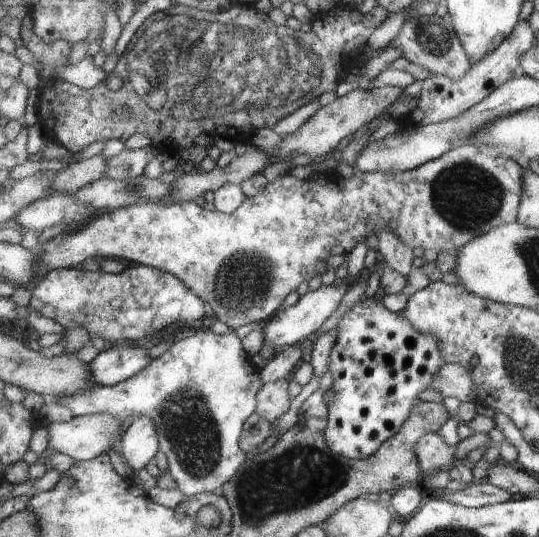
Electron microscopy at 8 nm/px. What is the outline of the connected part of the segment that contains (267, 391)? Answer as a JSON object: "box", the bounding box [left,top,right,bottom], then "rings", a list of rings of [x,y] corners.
{"box":[256,379,292,423],"rings":[[[289,379],[264,383],[258,394],[256,414],[260,414],[264,420],[273,423],[278,418],[282,418],[290,410],[290,402],[292,402],[289,388]]]}

